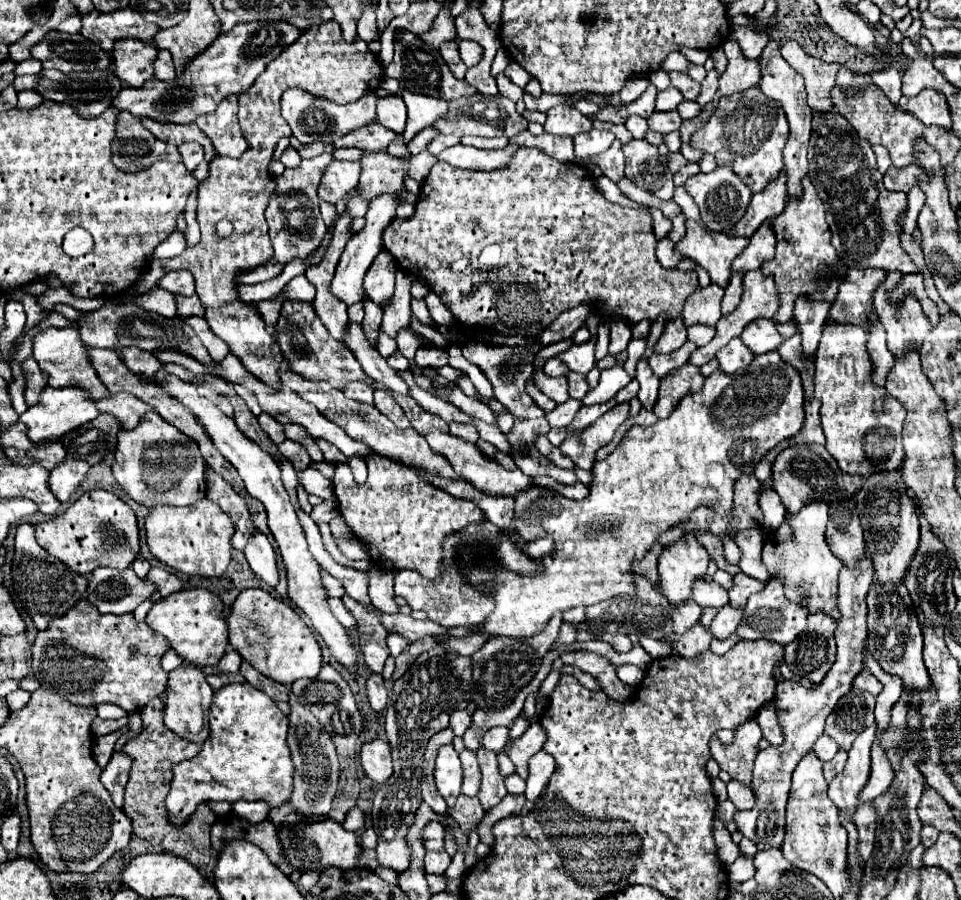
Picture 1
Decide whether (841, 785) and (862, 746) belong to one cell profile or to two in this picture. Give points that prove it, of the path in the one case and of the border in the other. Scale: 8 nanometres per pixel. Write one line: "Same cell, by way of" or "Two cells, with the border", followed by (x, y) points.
Same cell, by way of (862, 772)

